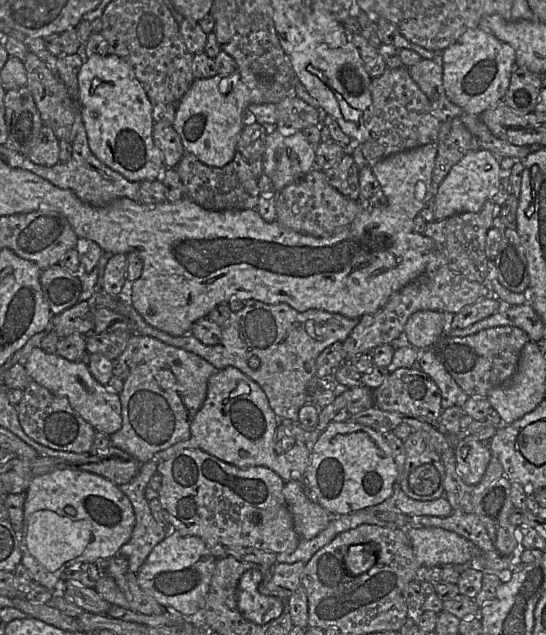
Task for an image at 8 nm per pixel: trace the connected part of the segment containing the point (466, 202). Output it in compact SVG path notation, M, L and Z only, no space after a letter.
M480 148L468 152L449 171L434 195L436 220L448 219L465 212L479 212L498 187L500 180L500 158L490 150Z

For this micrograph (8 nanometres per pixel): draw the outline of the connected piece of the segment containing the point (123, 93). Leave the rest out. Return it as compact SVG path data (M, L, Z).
M114 54L85 58L78 73L79 109L93 154L105 165L131 181L160 180L164 165L162 152L153 140L154 119L151 102L133 68Z

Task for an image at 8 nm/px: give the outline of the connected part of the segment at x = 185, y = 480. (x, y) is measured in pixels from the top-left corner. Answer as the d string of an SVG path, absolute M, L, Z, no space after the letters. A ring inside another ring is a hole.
M183 449L170 459L158 463L157 471L162 476L158 499L163 514L180 534L199 537L209 548L216 545L247 547L280 554L290 553L298 547L300 538L283 494L285 482L269 468L239 468L200 449Z

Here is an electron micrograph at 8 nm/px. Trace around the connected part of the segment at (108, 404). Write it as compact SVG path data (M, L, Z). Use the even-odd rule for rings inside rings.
M34 348L23 361L23 366L32 380L47 388L52 393L68 399L71 407L96 431L112 435L122 426L122 410L119 394L100 384L90 373L85 361L72 362L55 354L49 354L41 348Z

